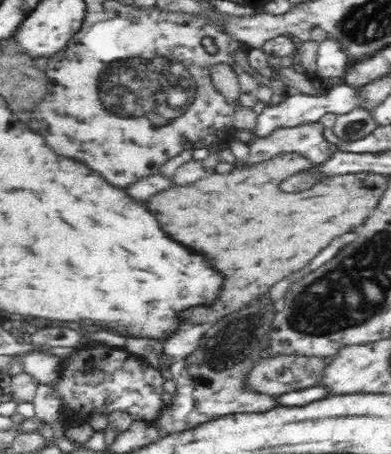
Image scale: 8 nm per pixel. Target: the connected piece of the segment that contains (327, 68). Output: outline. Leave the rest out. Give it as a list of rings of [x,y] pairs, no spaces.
[[[332,37],[318,43],[316,59],[318,74],[323,78],[343,78],[347,69],[353,66],[348,52]]]

